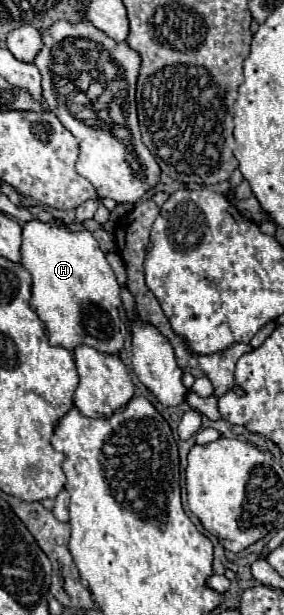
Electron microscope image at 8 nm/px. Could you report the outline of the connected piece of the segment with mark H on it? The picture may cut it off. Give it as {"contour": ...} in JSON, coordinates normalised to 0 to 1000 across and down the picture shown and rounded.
{"contour":[[[102,358],[81,364],[74,433],[109,446],[109,501],[165,530],[180,563],[257,569],[278,559],[419,576],[447,543],[447,517],[419,462],[313,374],[257,377],[222,358]]]}

